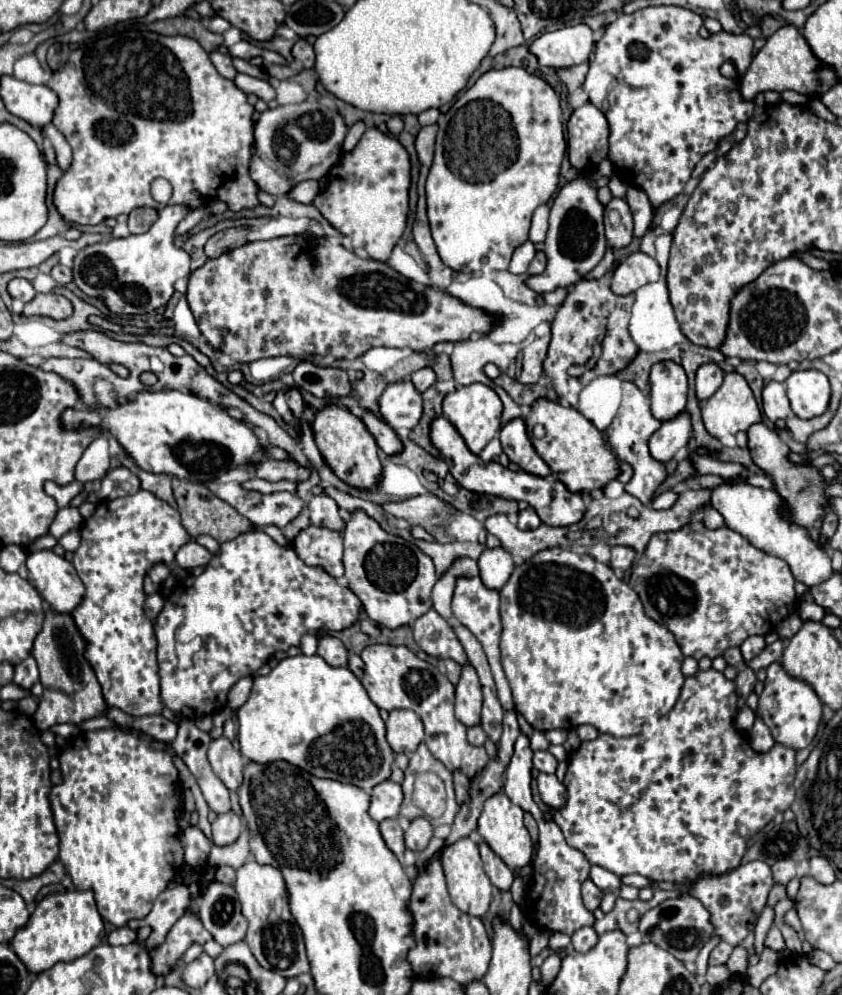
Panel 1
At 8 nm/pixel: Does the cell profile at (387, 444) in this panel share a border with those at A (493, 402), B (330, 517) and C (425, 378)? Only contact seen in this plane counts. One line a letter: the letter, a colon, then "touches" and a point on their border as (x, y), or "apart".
A: apart
B: apart
C: apart

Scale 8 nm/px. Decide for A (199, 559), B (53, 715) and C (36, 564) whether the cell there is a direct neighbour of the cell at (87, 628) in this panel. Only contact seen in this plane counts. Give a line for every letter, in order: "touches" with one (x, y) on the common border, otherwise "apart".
A: touches (178, 549)
B: touches (87, 660)
C: touches (82, 584)

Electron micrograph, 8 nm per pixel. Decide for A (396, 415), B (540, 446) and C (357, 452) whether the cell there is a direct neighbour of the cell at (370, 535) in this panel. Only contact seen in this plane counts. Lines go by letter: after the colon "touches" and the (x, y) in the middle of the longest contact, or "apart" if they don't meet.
A: apart
B: apart
C: apart

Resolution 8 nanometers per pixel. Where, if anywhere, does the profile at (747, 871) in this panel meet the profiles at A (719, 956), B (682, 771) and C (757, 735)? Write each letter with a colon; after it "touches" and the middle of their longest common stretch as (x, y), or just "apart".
A: touches (728, 942)
B: touches (714, 874)
C: apart

